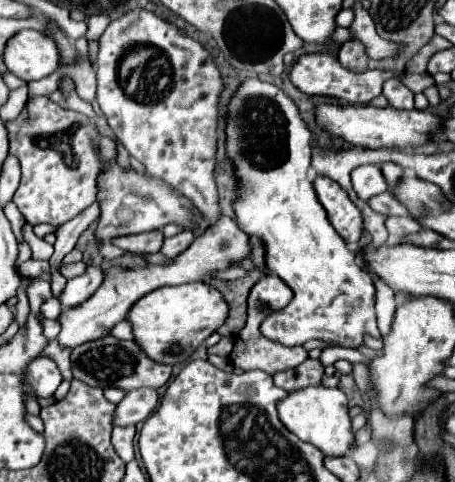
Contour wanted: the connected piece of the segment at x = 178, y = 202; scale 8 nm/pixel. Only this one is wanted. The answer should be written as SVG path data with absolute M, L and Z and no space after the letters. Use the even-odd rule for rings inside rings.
M93 144L93 150L97 152L99 160L103 162L103 174L99 176L97 184L97 202L101 208L101 216L99 216L99 228L97 228L97 240L99 242L109 242L115 236L125 236L125 234L141 234L141 232L149 232L149 230L157 230L163 228L165 224L179 224L187 230L199 228L199 230L207 230L209 226L205 226L205 218L201 218L201 214L197 214L195 206L179 192L175 192L169 184L147 176L147 174L139 174L133 168L121 168L117 158L113 160L103 160L99 154L99 146Z

